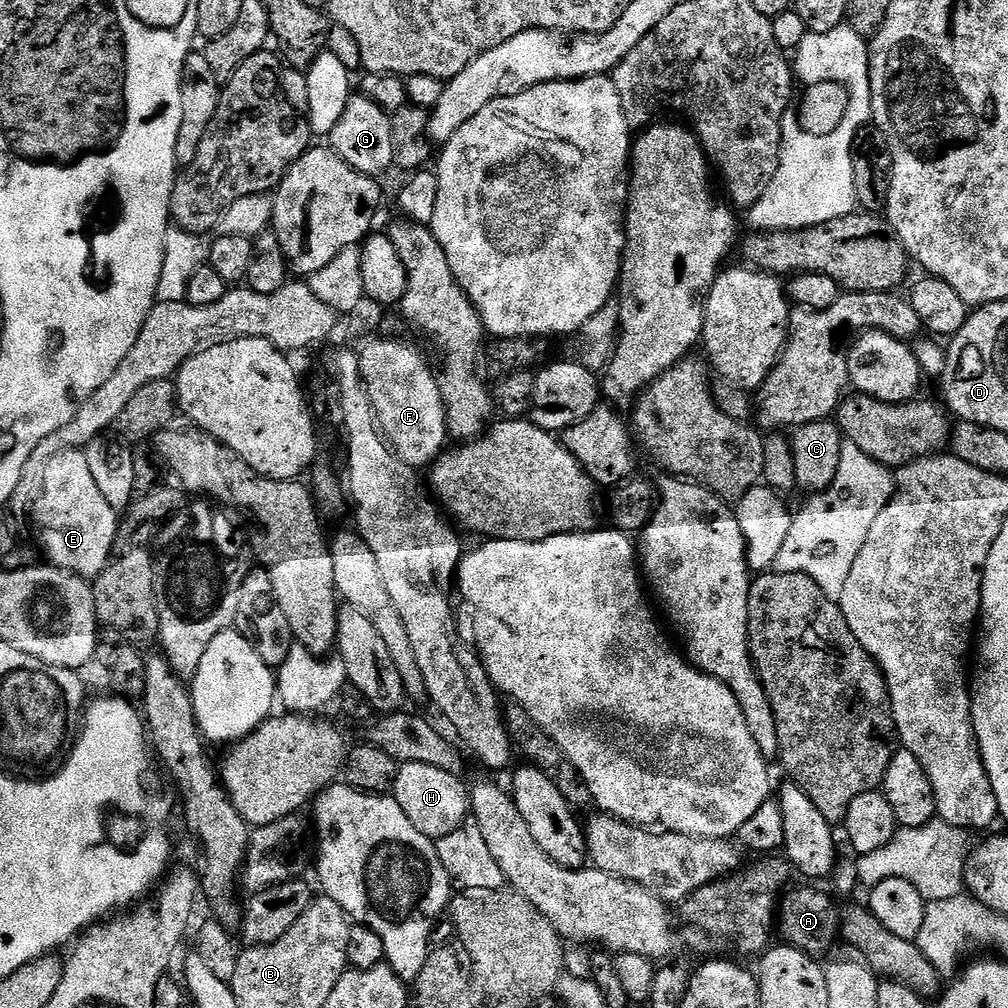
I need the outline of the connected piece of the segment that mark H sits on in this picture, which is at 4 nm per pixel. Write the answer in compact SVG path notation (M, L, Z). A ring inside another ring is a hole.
M422 762L400 764L396 770L394 795L398 806L406 810L406 818L410 818L410 822L414 822L422 834L439 838L450 834L450 830L458 830L458 826L469 819L470 788L462 781L460 776L438 770L438 766L426 766Z

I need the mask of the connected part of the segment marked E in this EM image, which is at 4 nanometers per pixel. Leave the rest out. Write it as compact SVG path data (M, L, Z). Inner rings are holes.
M62 450L62 454L54 454L44 471L43 480L39 481L40 497L36 500L36 509L32 516L40 527L39 547L48 555L47 563L53 568L61 568L72 572L76 576L95 578L108 567L113 559L112 547L116 544L116 516L117 509L106 502L102 490L94 483L94 474L90 474L90 466L86 463L86 454L83 450Z

